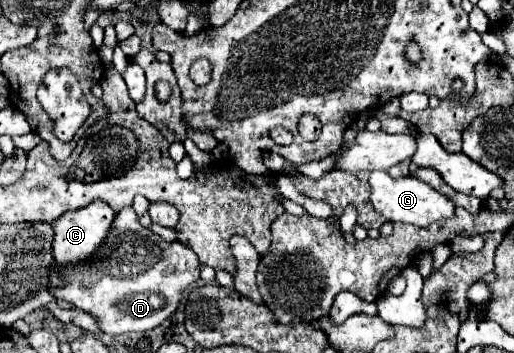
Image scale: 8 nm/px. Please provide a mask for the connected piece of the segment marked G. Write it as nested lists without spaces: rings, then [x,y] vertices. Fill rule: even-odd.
[[[373,171],[369,177],[369,185],[371,185],[371,203],[375,211],[385,215],[393,223],[399,221],[399,223],[411,223],[417,227],[429,227],[435,221],[451,219],[455,215],[455,203],[449,197],[441,195],[439,191],[435,191],[433,187],[429,187],[427,183],[415,177],[407,175],[407,177],[393,179],[389,177],[389,173]]]

